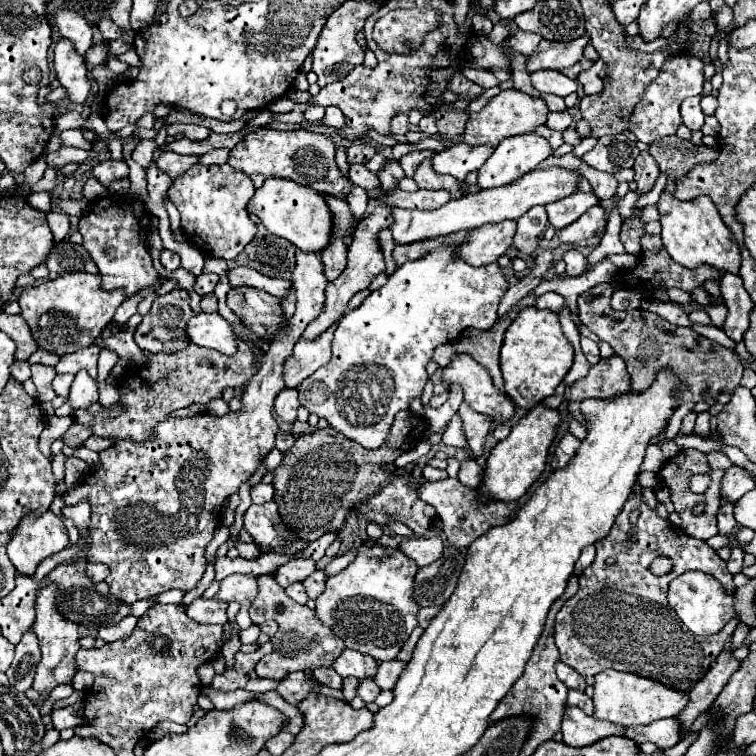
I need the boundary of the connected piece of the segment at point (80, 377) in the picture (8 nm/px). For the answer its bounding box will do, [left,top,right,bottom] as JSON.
[68,372,98,410]

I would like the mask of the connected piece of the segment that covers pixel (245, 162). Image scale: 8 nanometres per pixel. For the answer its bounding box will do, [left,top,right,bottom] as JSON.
[228,130,352,200]

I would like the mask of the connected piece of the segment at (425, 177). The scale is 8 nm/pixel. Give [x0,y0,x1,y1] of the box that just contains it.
[412,160,462,198]

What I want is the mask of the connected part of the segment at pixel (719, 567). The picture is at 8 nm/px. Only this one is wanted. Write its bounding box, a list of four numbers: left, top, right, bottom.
[554,492,738,690]

